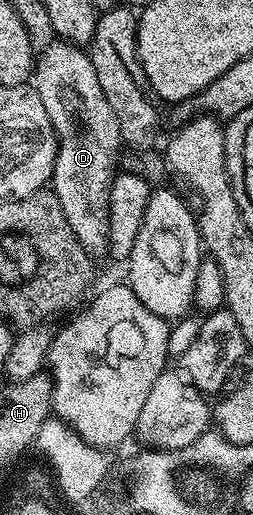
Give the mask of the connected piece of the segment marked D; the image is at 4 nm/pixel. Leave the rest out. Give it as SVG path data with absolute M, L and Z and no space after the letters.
M54 40L45 50L40 51L35 62L35 89L39 100L43 100L43 108L47 108L47 116L53 125L53 131L57 133L57 155L53 164L53 177L51 179L51 189L53 194L63 204L63 216L67 216L67 224L71 224L71 232L79 240L79 244L90 256L105 254L109 248L109 189L113 187L113 179L119 170L119 155L123 150L121 133L119 132L119 120L115 120L115 112L111 112L111 104L103 96L103 88L99 88L99 76L95 76L95 64L90 60L88 53L80 46L74 46L72 42Z

